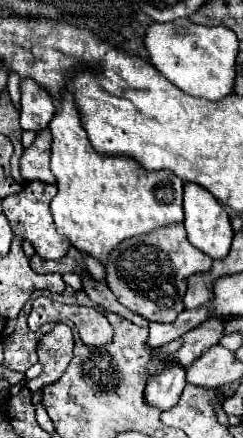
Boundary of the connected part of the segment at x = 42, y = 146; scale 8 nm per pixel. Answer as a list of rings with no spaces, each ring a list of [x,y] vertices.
[[[42,131],[42,135],[36,135],[36,141],[24,149],[20,157],[20,173],[26,181],[44,181],[52,185],[56,183],[50,171],[50,143],[50,131]]]

